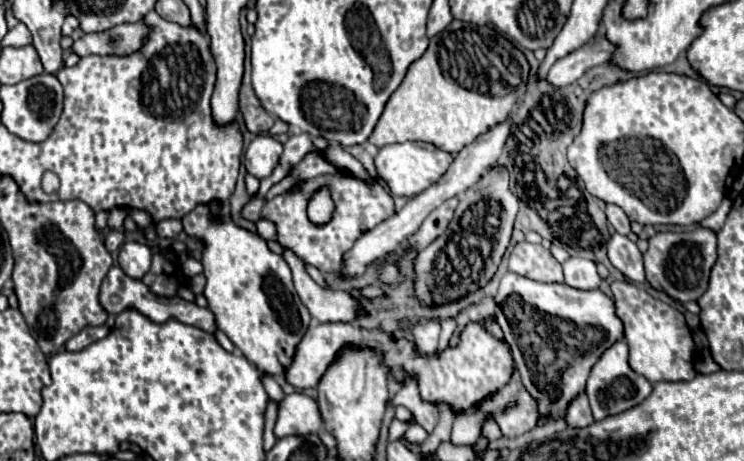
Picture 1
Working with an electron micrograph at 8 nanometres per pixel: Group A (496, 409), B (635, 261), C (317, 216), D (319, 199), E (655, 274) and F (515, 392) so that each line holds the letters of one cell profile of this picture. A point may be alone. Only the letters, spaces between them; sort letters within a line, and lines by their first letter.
A F
B
C D
E

